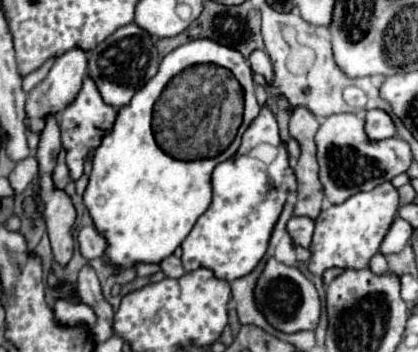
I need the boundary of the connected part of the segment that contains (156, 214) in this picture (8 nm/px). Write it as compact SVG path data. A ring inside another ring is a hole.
M197 39L163 57L155 77L151 77L133 95L129 105L119 109L111 131L103 135L101 145L93 153L93 169L83 193L83 203L93 219L93 225L107 241L103 259L113 267L115 273L121 269L133 269L137 263L161 263L165 257L173 255L173 251L189 235L197 217L211 203L211 173L215 165L236 153L241 136L249 123L259 115L259 109L261 107L255 99L251 67L245 63L239 51L231 51L229 47L223 47L211 39ZM199 63L227 67L237 77L244 92L243 122L233 143L223 153L211 159L199 159L199 163L175 163L175 159L167 159L167 155L155 147L152 129L155 99L169 79L173 79L179 71Z

